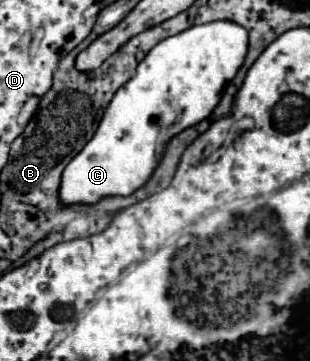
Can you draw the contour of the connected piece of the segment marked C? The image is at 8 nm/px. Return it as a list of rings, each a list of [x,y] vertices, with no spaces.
[[[207,22],[191,26],[175,36],[169,36],[155,44],[147,56],[139,62],[135,76],[117,90],[107,106],[97,134],[85,144],[85,148],[69,162],[61,176],[61,202],[73,204],[97,204],[107,196],[129,196],[141,188],[159,166],[167,142],[189,126],[205,120],[219,104],[223,88],[235,78],[247,54],[247,30],[235,22]]]

